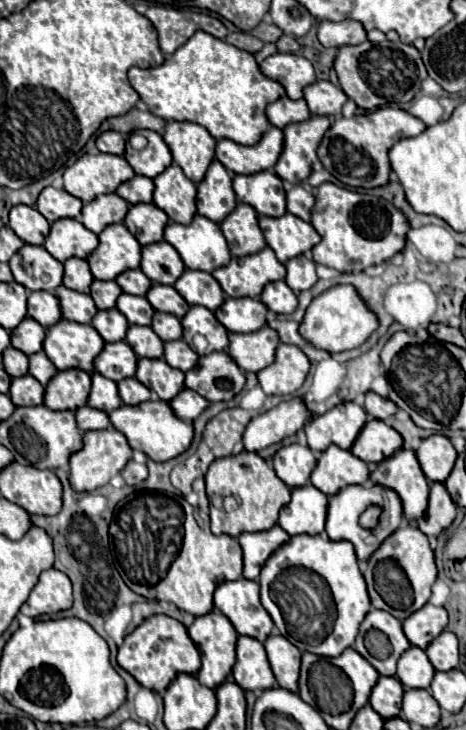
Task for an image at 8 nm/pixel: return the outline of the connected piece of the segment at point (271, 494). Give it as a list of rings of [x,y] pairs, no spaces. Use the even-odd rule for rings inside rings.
[[[247,450],[213,460],[205,474],[205,486],[211,510],[211,532],[229,534],[233,538],[237,538],[241,532],[269,530],[277,524],[283,504],[291,500],[289,486],[279,480],[271,464],[263,460],[257,452]]]

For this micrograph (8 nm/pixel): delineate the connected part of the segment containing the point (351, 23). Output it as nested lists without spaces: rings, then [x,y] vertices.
[[[321,20],[317,36],[325,48],[339,48],[343,44],[361,44],[367,38],[367,30],[359,20]]]

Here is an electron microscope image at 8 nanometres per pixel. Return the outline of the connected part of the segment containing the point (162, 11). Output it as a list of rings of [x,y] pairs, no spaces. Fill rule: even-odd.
[[[151,6],[145,16],[159,32],[159,48],[169,58],[179,46],[183,46],[197,30],[203,30],[215,38],[225,38],[227,28],[223,22],[205,12],[181,12],[175,8]]]

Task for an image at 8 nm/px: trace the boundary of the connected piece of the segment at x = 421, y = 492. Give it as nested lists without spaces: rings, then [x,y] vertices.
[[[399,448],[389,458],[377,462],[377,468],[371,472],[371,482],[387,486],[401,496],[407,520],[421,518],[425,514],[429,480],[425,478],[413,450]]]

